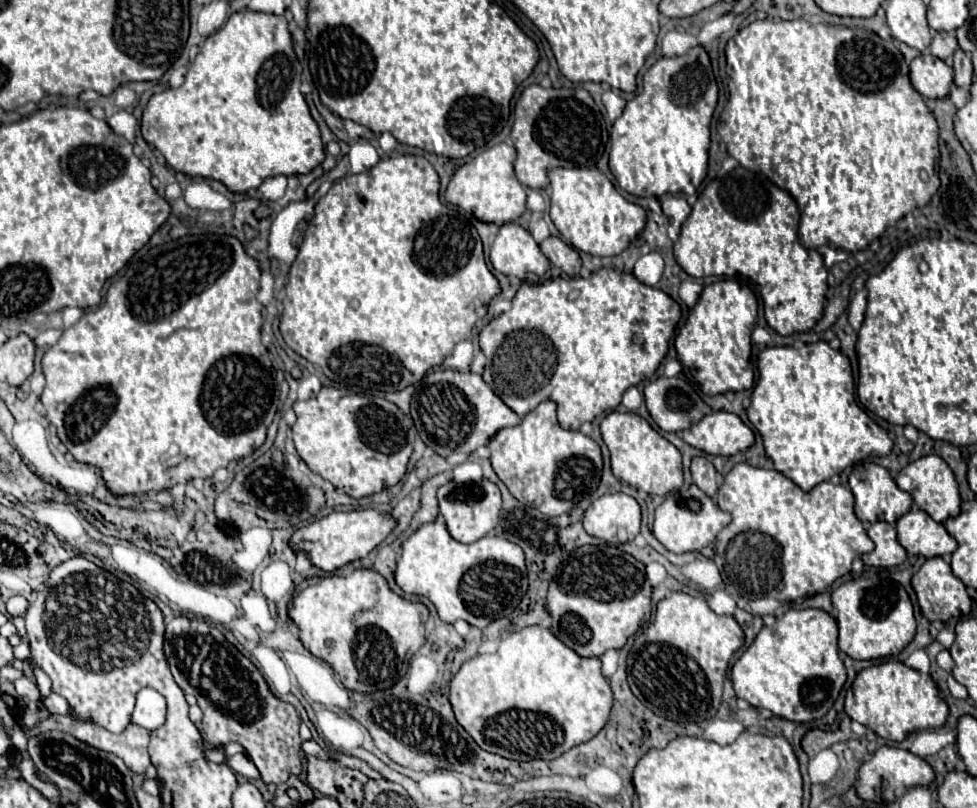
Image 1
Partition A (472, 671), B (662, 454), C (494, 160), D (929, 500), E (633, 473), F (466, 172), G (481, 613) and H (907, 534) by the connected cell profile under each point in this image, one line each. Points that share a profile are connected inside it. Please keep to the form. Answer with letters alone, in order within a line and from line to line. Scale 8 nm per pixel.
A
B E
C F
D
G
H

